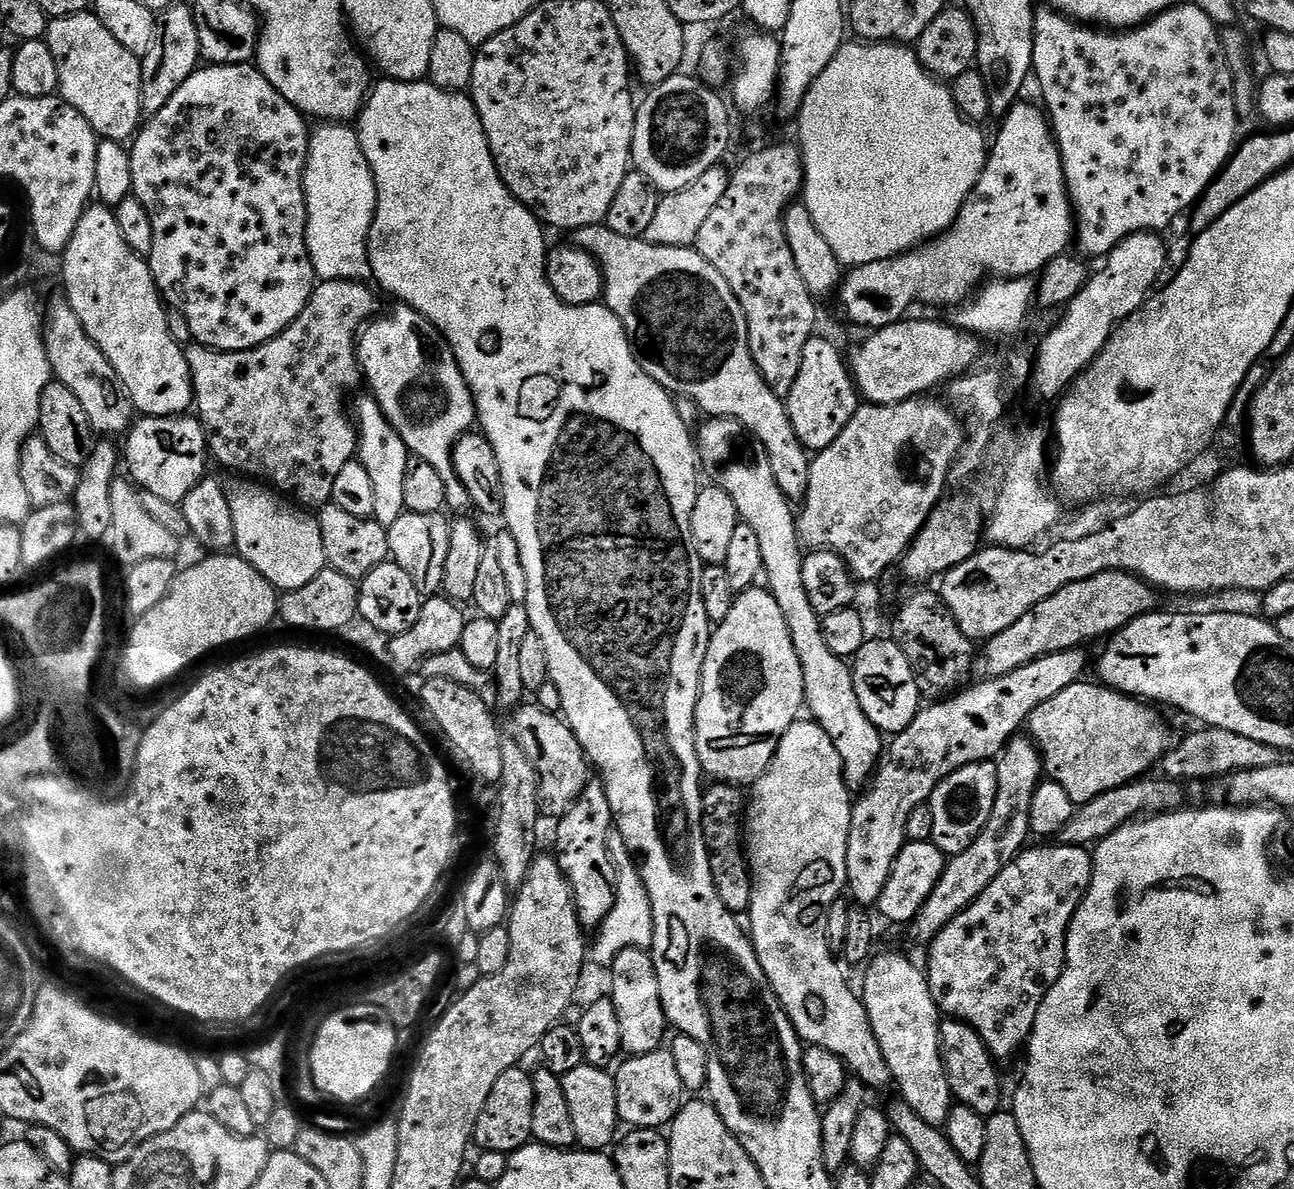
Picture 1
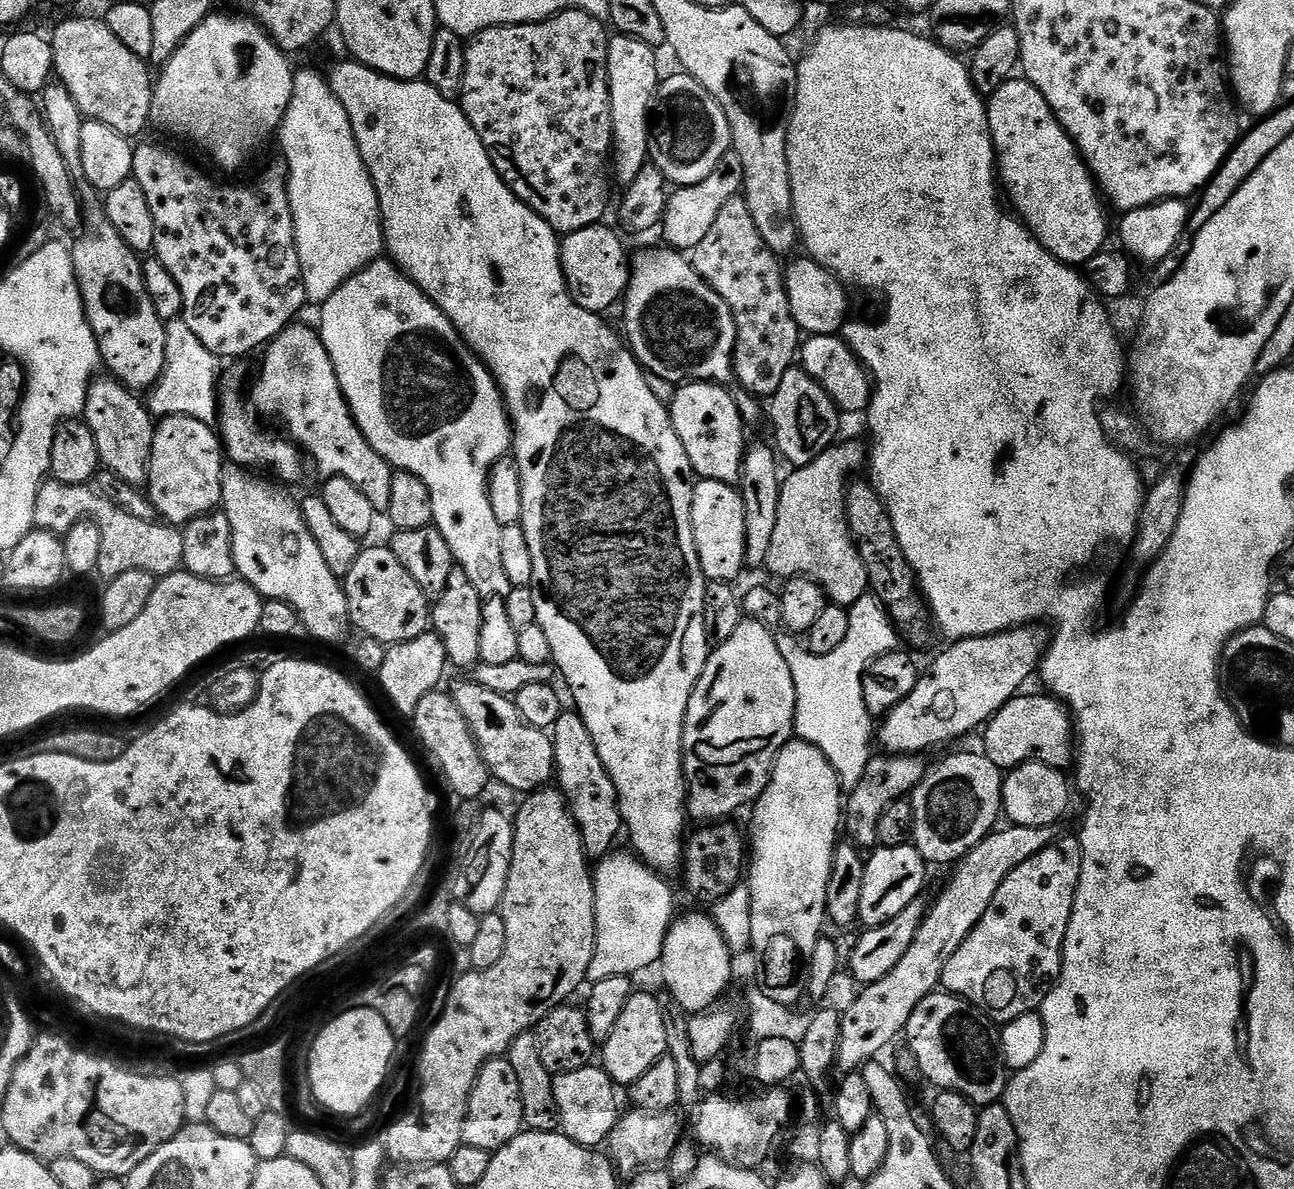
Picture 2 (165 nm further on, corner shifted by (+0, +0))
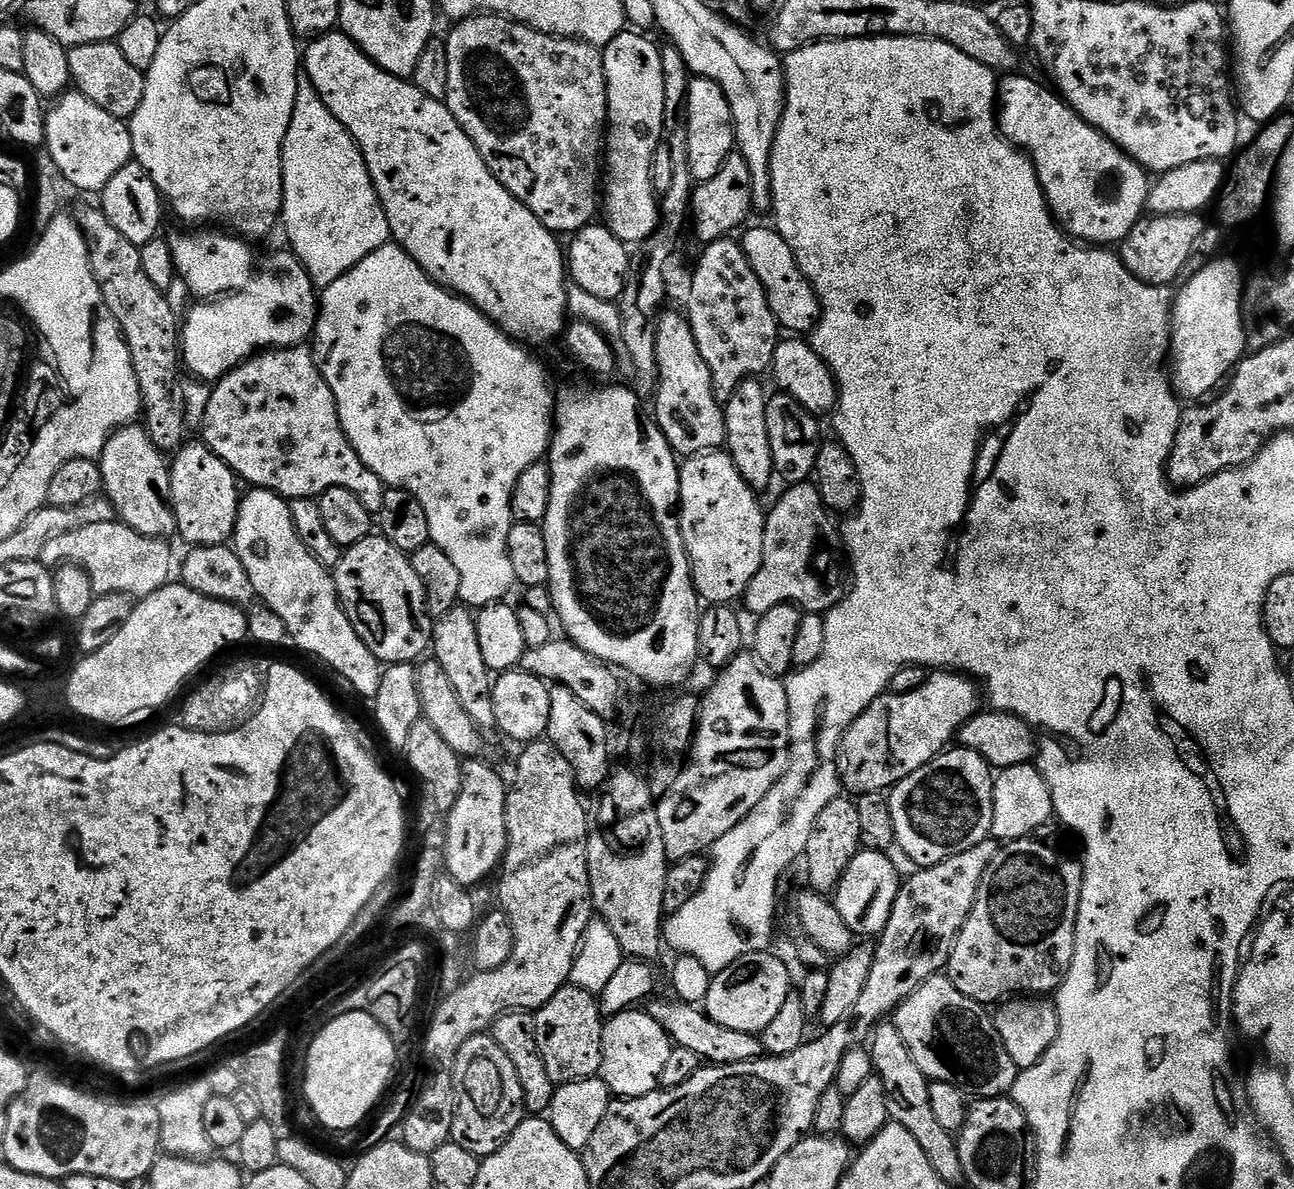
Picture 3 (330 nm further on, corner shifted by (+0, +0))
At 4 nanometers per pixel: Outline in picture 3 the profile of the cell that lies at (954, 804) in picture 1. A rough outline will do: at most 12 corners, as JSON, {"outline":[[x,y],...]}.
{"outline":[[963,746],[890,790],[922,869],[989,839],[993,769]]}

